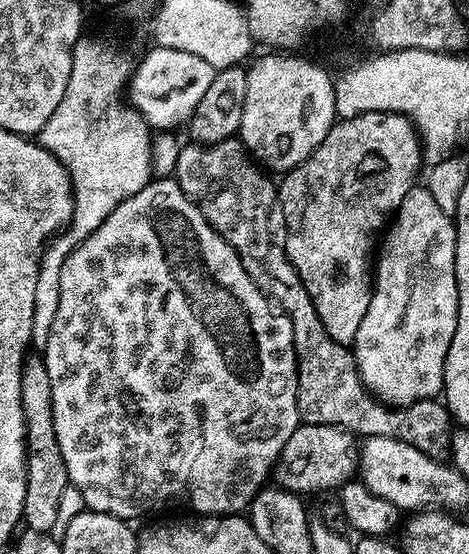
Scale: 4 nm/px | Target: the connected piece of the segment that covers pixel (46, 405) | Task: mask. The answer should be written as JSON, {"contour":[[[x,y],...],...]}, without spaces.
{"contour":[[[25,356],[22,367],[22,411],[26,427],[26,499],[23,524],[40,533],[51,534],[58,519],[58,502],[68,486],[66,463],[62,459],[62,447],[58,447],[58,435],[54,431],[54,403],[50,395],[50,371],[46,371],[43,356]]]}

